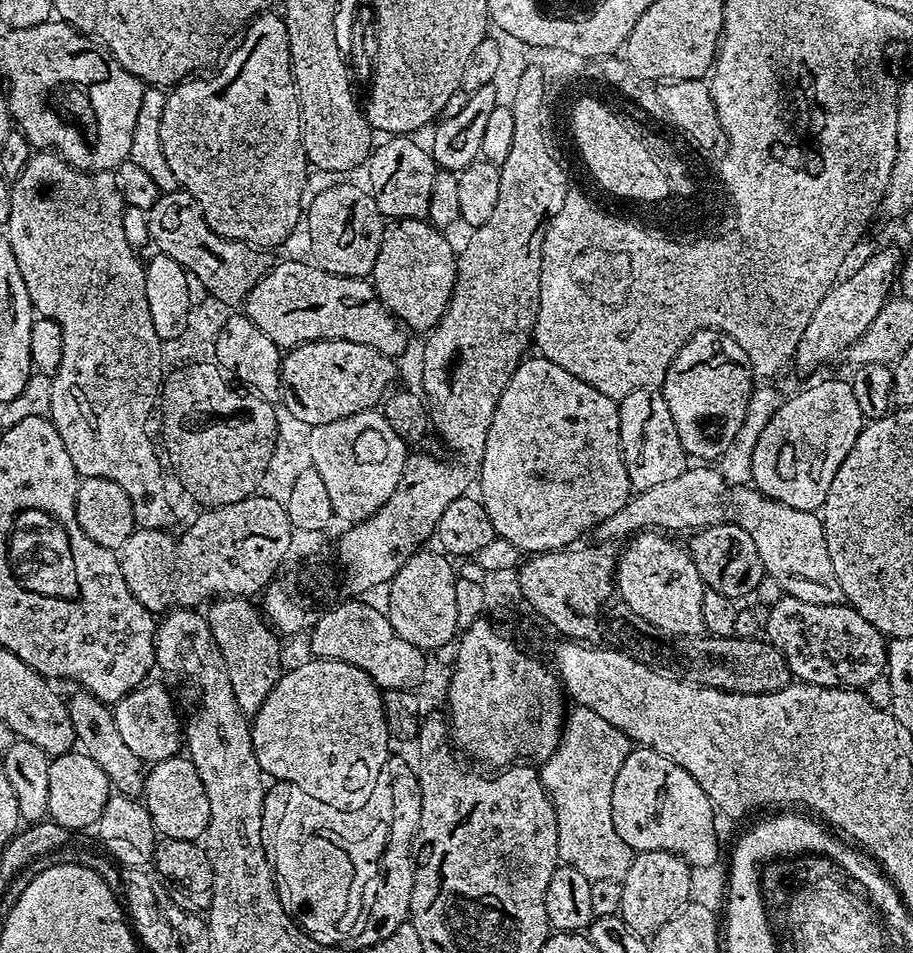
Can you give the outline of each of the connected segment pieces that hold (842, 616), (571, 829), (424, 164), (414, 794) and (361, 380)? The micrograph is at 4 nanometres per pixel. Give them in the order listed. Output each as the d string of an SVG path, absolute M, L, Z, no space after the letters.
M783 595L767 609L762 632L775 646L797 681L827 688L862 690L874 678L885 675L888 667L888 640L858 610L845 602L815 605Z
M579 706L573 709L564 721L558 750L538 768L542 786L556 811L558 854L567 867L586 874L590 881L602 878L623 881L634 853L618 838L618 830L614 830L612 799L614 778L618 778L618 770L622 770L622 762L626 762L634 745L618 726L610 726L610 722L594 714L594 710Z
M389 135L375 145L368 154L368 184L366 190L374 198L378 210L385 218L398 220L423 220L430 210L430 194L437 171L431 151L424 148L411 135Z
M396 754L389 755L384 764L383 776L390 778L390 794L394 794L394 810L390 818L388 841L384 847L384 859L380 862L380 869L385 871L383 876L385 885L378 904L388 914L388 932L393 932L402 926L410 916L410 894L414 894L414 874L416 862L414 859L414 845L418 834L418 822L422 822L422 786L416 777L416 769L407 764Z
M322 339L299 344L281 357L283 409L312 427L329 425L356 413L371 411L393 387L395 364L393 357L348 339Z

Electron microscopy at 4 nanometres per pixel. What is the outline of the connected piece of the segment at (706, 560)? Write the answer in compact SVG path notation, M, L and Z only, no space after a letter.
M715 524L693 531L690 539L692 541L687 541L686 544L687 550L692 556L694 566L698 566L698 574L709 592L740 600L746 594L751 595L766 574L752 537L738 525Z

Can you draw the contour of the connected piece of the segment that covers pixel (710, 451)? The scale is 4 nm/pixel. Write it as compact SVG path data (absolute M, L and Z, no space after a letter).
M704 328L694 333L688 341L676 351L676 357L664 371L662 391L666 406L670 408L670 418L674 420L674 430L678 432L678 442L682 442L689 457L700 462L715 461L730 446L742 422L748 402L752 399L754 377L748 367L748 355L730 338L730 334L719 332L717 328Z

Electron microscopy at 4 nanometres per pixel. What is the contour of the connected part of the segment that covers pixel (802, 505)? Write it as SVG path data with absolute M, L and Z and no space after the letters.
M847 379L820 380L802 389L797 396L789 400L787 397L758 434L758 442L752 454L752 484L762 495L796 510L816 512L823 509L826 494L830 494L830 482L834 482L838 466L842 466L846 454L850 454L854 442L858 442L858 434L864 429L865 423L866 417L862 410L858 410L854 390Z

